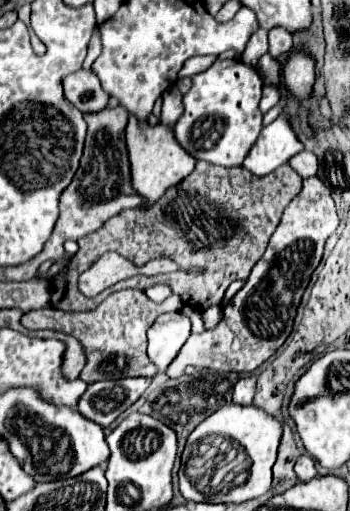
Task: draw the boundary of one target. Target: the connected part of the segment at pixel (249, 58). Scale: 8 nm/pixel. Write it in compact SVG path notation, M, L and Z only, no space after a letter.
M257 29L249 39L249 45L245 47L245 51L241 55L241 61L247 63L247 65L257 65L257 61L263 53L267 53L267 31Z

